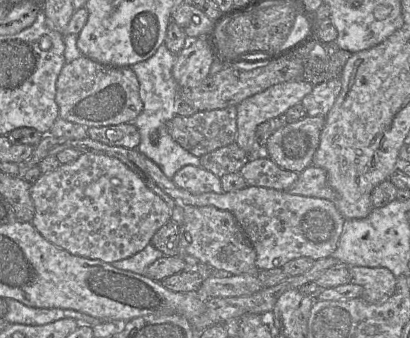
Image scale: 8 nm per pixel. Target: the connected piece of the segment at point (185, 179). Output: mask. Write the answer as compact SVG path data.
M186 165L178 170L171 180L178 187L194 194L224 193L220 178L203 167Z

